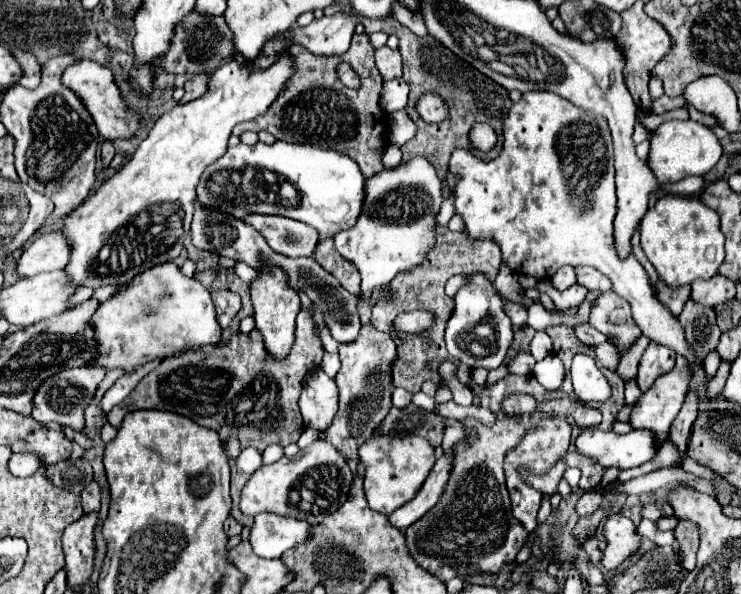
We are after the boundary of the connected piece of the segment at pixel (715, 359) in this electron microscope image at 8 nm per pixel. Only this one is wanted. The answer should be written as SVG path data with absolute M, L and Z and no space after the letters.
M712 352L712 354L704 360L704 374L706 374L706 382L710 382L710 380L714 378L714 374L716 374L716 370L718 370L718 366L720 366L720 356L718 356L716 352Z

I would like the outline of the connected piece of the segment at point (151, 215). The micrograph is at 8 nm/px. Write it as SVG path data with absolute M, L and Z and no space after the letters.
M284 52L268 70L250 70L244 64L250 64L240 54L234 56L232 62L224 64L212 74L208 92L194 102L178 104L170 112L162 114L148 138L138 146L134 156L110 178L106 180L94 194L86 198L86 202L66 216L60 230L64 230L70 244L70 262L64 272L68 276L68 284L74 286L118 286L132 280L132 276L164 264L168 260L176 260L184 248L184 238L190 232L192 212L194 212L194 196L196 184L208 164L218 160L226 152L228 138L232 128L240 122L254 120L264 114L268 106L276 100L282 86L294 72L294 60L288 52Z

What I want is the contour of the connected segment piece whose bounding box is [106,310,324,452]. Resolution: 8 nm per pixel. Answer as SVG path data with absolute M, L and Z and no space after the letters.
M302 310L296 318L296 344L293 344L286 360L272 360L264 352L260 332L238 332L232 334L226 344L202 346L198 352L162 360L140 380L122 404L114 406L112 412L106 414L106 418L114 428L118 428L122 418L132 410L168 410L216 430L222 444L226 444L228 436L238 436L242 448L254 446L260 452L270 444L288 446L296 442L304 430L298 410L304 376L320 366L322 356L324 348L314 336L312 318Z

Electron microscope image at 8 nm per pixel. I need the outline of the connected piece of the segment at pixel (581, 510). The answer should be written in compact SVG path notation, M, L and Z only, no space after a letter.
M592 490L592 492L586 492L586 494L580 496L580 500L576 504L576 512L578 512L580 518L592 516L600 508L600 504L602 504L602 494Z

